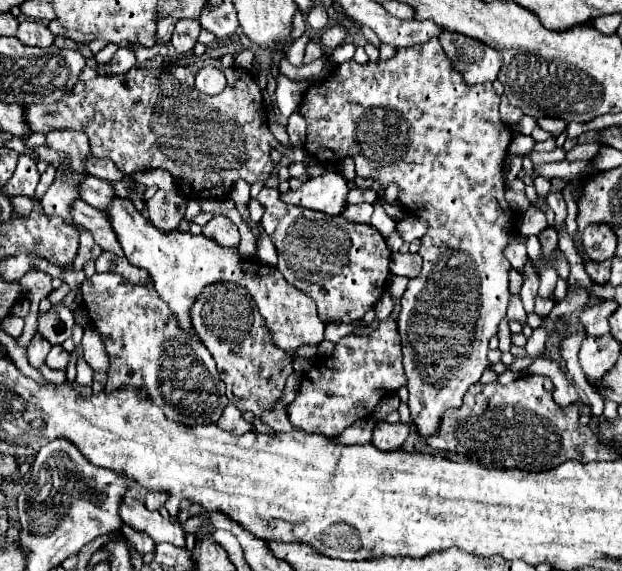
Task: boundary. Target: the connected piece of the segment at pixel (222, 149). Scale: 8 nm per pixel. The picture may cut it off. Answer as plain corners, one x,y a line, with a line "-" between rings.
195,62
189,64
189,66
175,66
175,64
171,64
171,66
165,66
163,69
143,69
139,68
139,66
135,66
135,68
131,68
127,74
121,74
121,76
117,76
117,74
105,74
105,76
95,76
95,78
89,80
89,82
77,82
77,84
75,84
75,90
71,90
71,94
67,94
67,98
61,98
59,102
55,102
55,104
51,104
51,106
43,106
43,104
27,106
27,108
23,110
23,118
25,118
25,122
29,124
31,132
41,132
41,134
49,134
51,130
75,130
75,132
85,132
87,138
89,138
89,144
91,144
91,154
93,154
95,158
109,158
109,160
113,160
113,162
115,162
123,172
127,172
127,174
131,174
131,172
143,172
143,170
151,170
151,168
163,168
163,170
171,172
171,176
175,178
179,190
181,190
187,198
197,198
197,200
203,200
203,198
221,198
221,196
225,196
225,194
231,192
231,188
235,186
235,182
237,182
239,178
247,180
249,184
253,184
255,180
263,180
263,182
265,182
265,180
271,176
273,168
275,168
273,162
271,162
269,152
271,152
271,148
281,150
281,142
275,140
275,136
271,134
271,130
269,130
269,126
267,126
267,112
265,112
263,98
261,98
261,90
259,90
259,86
257,86
257,82
255,82
255,76
253,76
251,72
241,70
241,68
229,68
229,70
223,70
223,72
225,72
225,76
227,76
227,80
229,80
229,84
227,84
227,88
223,90
223,94
207,96
207,94
201,94
199,90
195,90
195,84
193,84
193,80
195,80

